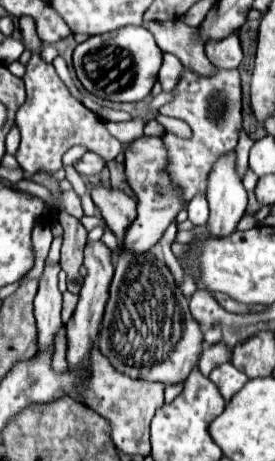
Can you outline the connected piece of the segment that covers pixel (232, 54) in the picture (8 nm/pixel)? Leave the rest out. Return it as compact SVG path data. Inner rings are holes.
M231 32L223 40L211 40L205 46L205 54L211 60L213 66L219 68L237 68L243 60L243 50L241 50L241 40L239 32Z

